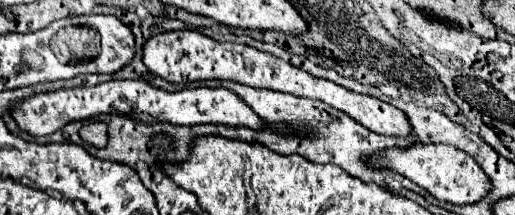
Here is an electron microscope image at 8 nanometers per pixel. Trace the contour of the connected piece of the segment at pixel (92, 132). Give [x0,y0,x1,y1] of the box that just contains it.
[79,122,105,148]

